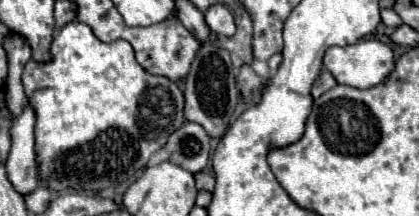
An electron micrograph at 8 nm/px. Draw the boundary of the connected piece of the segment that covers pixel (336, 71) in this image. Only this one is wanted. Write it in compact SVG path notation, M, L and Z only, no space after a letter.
M360 39L354 45L330 47L324 55L324 67L336 77L336 81L356 87L356 89L370 89L382 83L394 71L394 65L396 65L394 51L378 39Z

